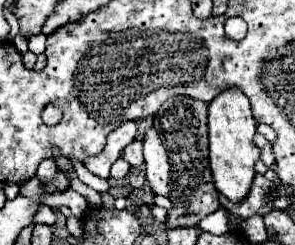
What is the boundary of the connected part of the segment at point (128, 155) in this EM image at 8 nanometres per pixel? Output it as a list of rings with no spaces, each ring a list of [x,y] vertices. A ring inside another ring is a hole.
[[[142,140],[130,142],[130,144],[122,150],[122,158],[124,158],[130,166],[140,166],[140,164],[144,162],[144,158],[142,158]]]

